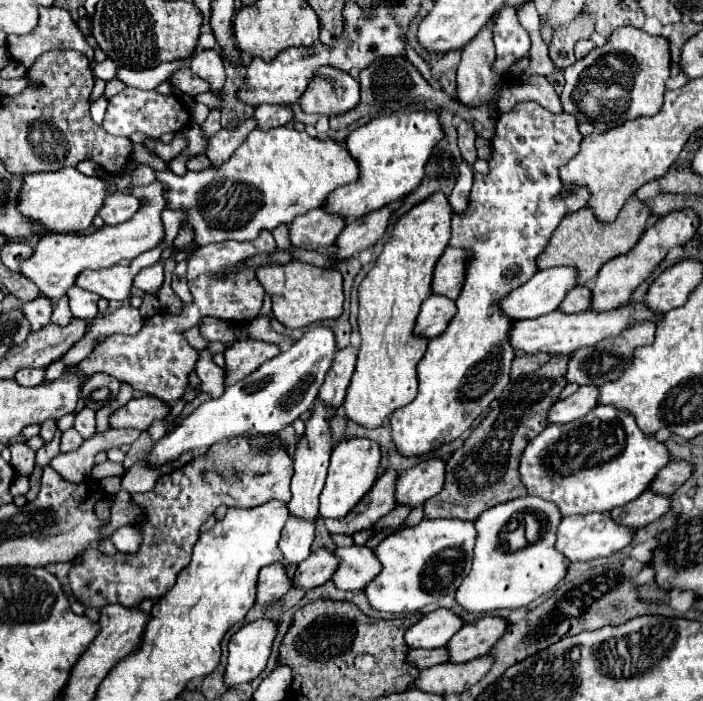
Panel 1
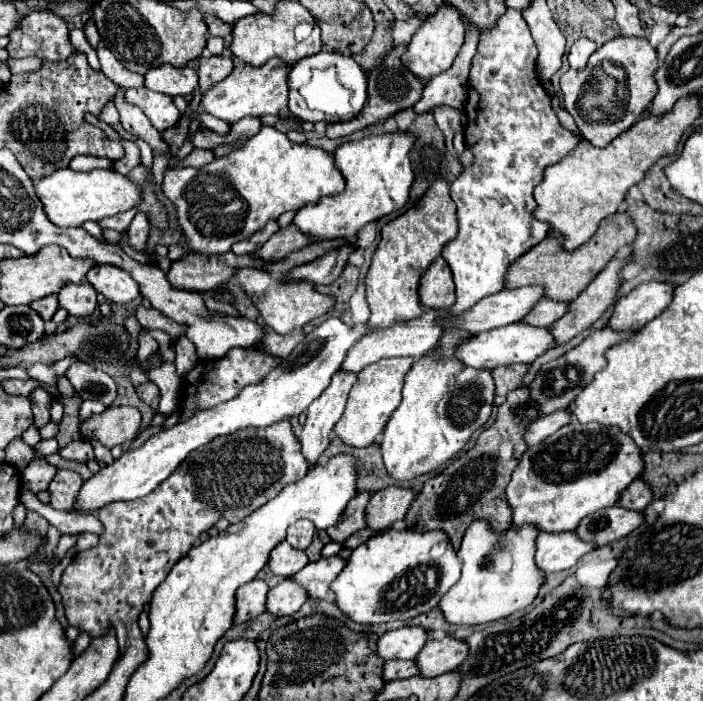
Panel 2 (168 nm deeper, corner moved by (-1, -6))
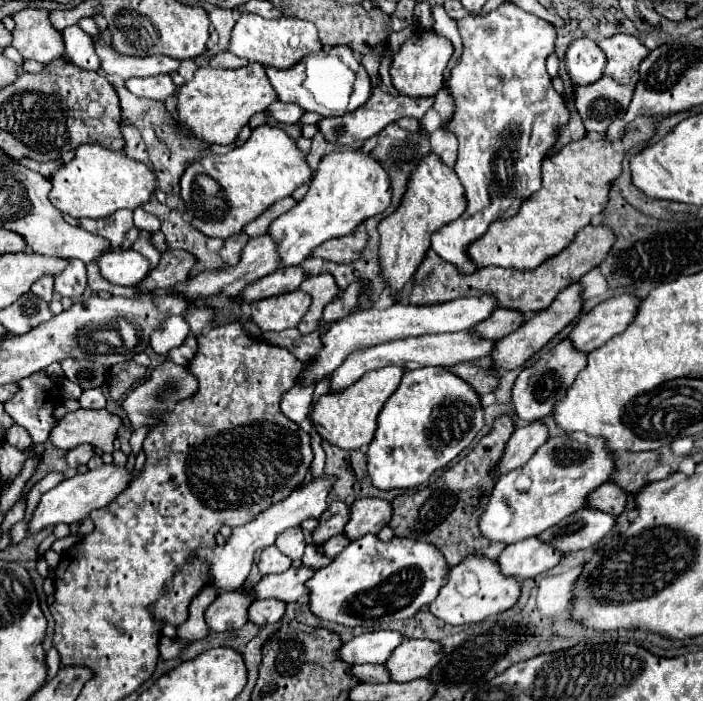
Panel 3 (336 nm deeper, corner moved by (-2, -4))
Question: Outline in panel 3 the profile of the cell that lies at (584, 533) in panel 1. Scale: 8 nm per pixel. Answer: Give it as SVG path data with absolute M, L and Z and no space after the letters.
M525 538L509 544L503 550L503 554L499 556L499 566L503 574L511 574L519 580L525 580L549 572L553 566L561 562L561 558L563 552L555 546L549 546L539 538Z

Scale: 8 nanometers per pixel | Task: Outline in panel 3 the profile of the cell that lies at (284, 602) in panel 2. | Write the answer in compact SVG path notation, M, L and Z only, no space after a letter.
M277 598L255 600L249 608L249 620L259 626L279 622L285 614L285 608L287 608L287 604L283 604L283 600L277 600Z

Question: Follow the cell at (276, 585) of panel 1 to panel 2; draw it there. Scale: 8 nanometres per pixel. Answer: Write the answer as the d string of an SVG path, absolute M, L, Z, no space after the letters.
M252 580L250 584L244 584L236 592L236 610L234 610L234 624L244 624L256 616L260 616L266 608L266 594L268 584L264 580Z

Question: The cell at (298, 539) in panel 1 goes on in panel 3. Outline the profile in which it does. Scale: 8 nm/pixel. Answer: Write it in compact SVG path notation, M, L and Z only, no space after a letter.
M269 546L267 550L261 552L259 570L263 574L277 574L277 572L285 572L289 568L291 568L291 558L287 558L283 552L279 552L277 546Z

